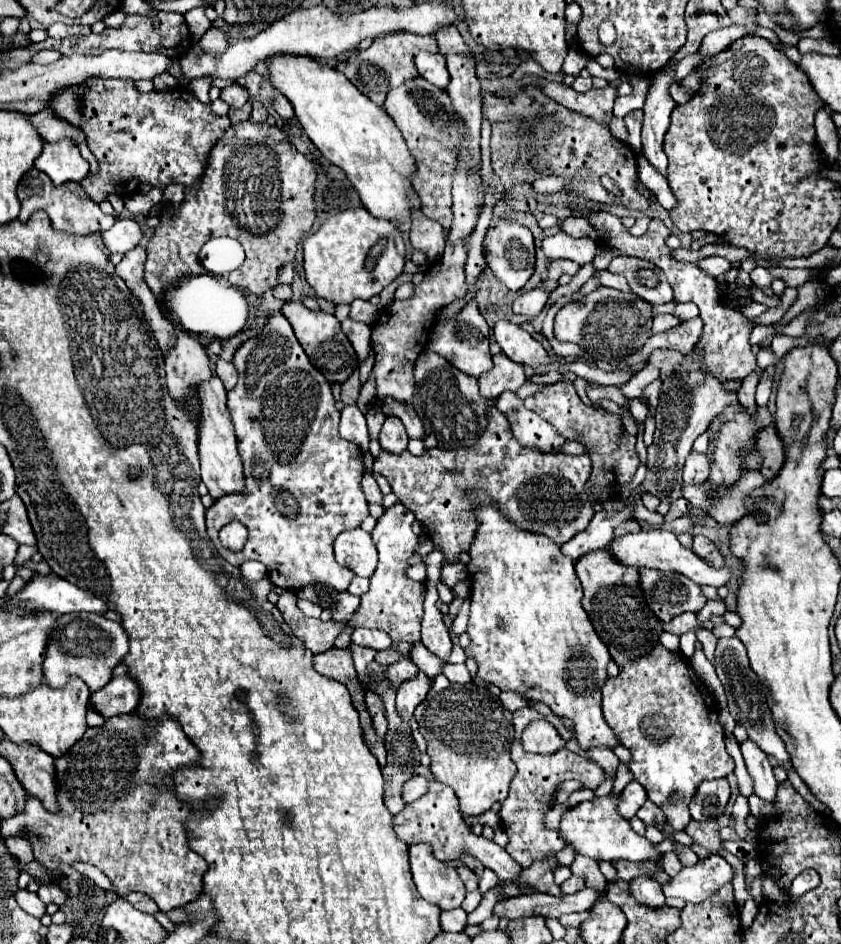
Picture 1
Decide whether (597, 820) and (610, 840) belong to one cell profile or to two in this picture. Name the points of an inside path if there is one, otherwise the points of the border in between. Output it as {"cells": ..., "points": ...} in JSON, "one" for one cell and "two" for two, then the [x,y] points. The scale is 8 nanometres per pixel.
{"cells":"one","points":[[604,830]]}

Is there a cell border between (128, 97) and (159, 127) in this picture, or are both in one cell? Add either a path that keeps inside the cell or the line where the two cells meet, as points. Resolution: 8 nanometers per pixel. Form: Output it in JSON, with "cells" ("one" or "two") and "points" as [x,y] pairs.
{"cells":"one","points":[[133,120],[136,130],[152,134]]}

